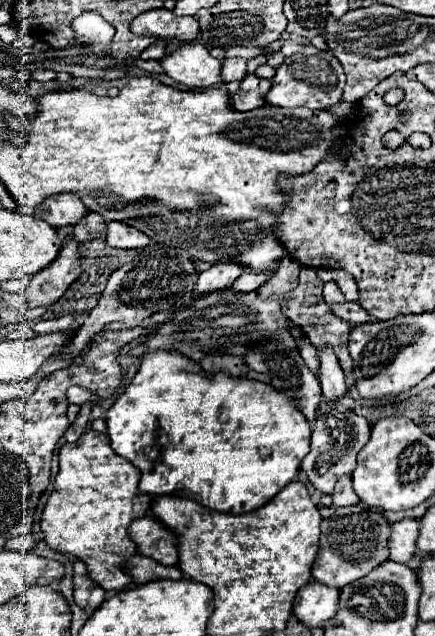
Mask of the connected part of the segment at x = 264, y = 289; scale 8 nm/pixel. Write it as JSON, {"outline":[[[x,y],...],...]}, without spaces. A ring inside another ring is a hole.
{"outline":[[[286,256],[280,261],[280,269],[262,285],[258,287],[258,293],[266,299],[266,297],[280,297],[290,293],[292,289],[296,289],[299,284],[300,265],[298,261],[292,261],[292,257]]]}

